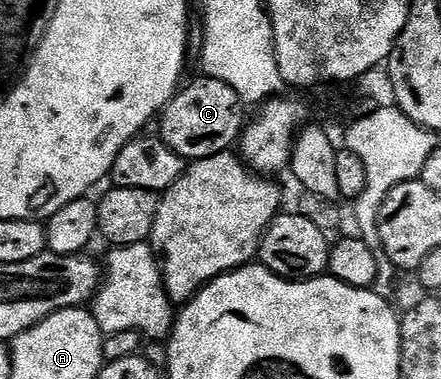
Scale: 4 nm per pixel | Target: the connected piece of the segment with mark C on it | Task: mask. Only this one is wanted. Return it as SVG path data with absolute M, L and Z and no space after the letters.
M199 77L189 86L187 83L177 90L158 118L158 136L178 157L185 160L209 158L231 151L239 143L246 125L246 106L240 101L238 92L217 78Z

